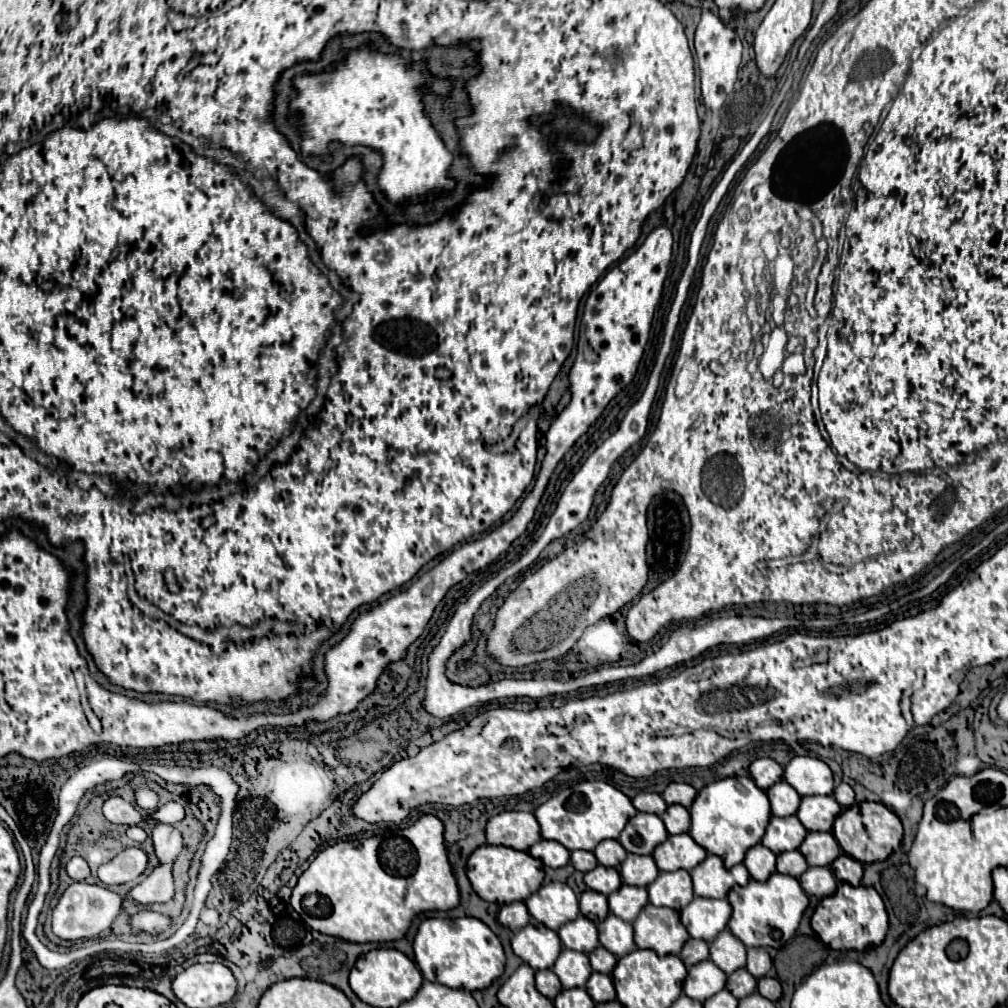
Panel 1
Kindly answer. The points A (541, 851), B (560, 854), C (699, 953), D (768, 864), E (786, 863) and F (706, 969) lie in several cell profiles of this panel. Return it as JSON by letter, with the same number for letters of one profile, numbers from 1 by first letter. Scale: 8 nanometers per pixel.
{"A":1,"B":1,"C":2,"D":3,"E":4,"F":5}

